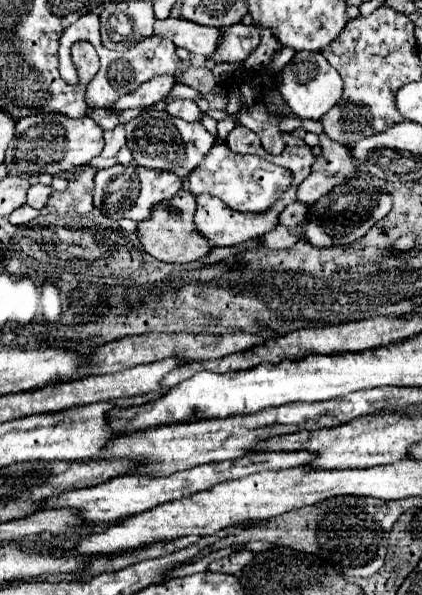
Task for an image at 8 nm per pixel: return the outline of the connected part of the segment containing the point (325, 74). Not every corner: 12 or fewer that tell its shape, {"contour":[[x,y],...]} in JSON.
{"contour":[[297,51],[277,87],[295,117],[319,121],[343,81],[321,53]]}

